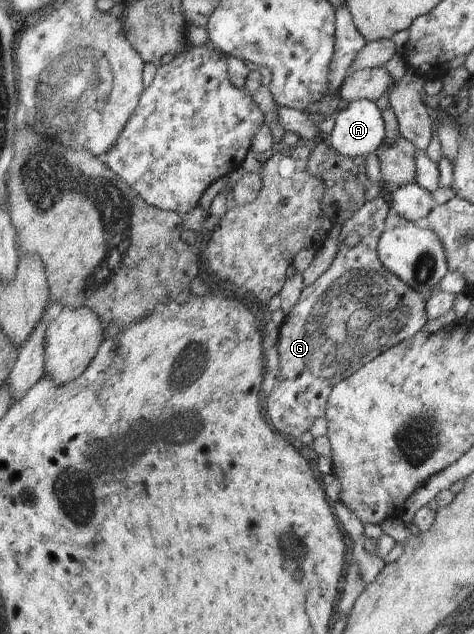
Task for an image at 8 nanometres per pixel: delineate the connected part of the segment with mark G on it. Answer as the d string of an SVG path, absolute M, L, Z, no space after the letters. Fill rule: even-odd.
M379 196L360 206L360 209L343 223L337 231L340 245L332 265L314 283L302 289L298 303L284 316L278 327L278 371L274 377L272 391L266 396L264 413L268 422L280 433L288 433L300 439L302 433L309 431L318 417L325 417L327 400L334 385L372 361L372 358L410 339L428 323L427 301L422 293L406 285L378 259L377 245L380 235L387 229L385 221L390 208L386 200ZM352 233L358 235L360 243L356 247L347 247L343 241Z

